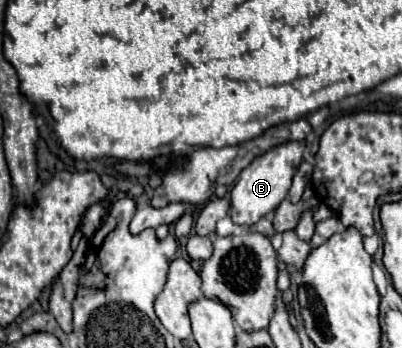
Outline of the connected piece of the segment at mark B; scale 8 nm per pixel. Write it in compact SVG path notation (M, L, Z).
M283 143L267 153L259 155L249 167L245 167L237 179L237 183L231 189L231 219L237 225L255 225L261 217L265 217L269 211L275 211L279 203L287 197L291 179L303 159L305 143Z

